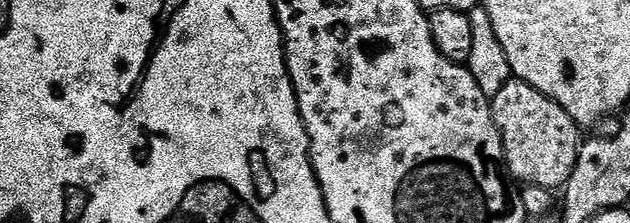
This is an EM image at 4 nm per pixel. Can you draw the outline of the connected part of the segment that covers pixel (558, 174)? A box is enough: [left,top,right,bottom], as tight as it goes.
[491,80,583,191]

